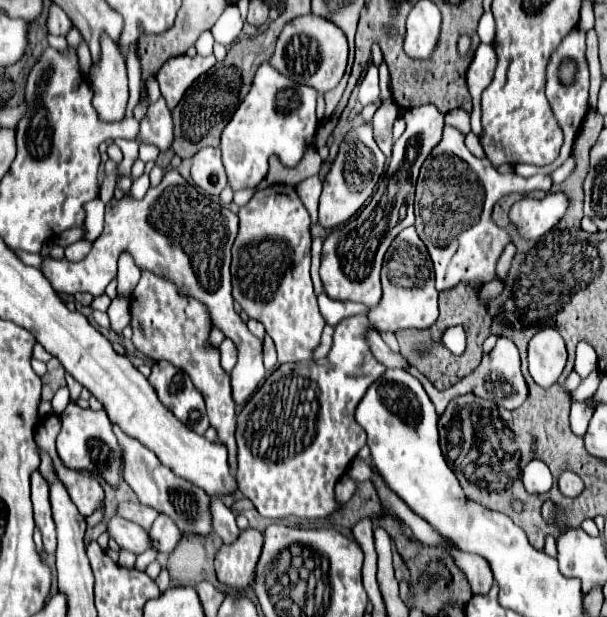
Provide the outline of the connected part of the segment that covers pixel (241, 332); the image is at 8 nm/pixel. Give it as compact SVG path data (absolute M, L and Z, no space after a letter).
M167 170L163 182L157 188L149 188L143 200L121 198L111 200L105 212L105 230L93 242L91 252L81 262L69 262L45 258L43 274L49 278L57 292L77 294L89 292L93 296L101 296L107 284L117 274L117 258L119 254L131 252L135 264L141 270L151 270L159 276L173 278L183 294L191 294L205 306L209 306L213 326L221 328L227 338L231 338L239 350L237 364L231 372L231 388L233 400L237 406L243 406L249 396L259 388L265 378L263 368L263 342L253 336L247 324L233 308L231 296L231 246L239 232L237 214L227 210L225 206L209 200L195 186L191 186L177 170Z

